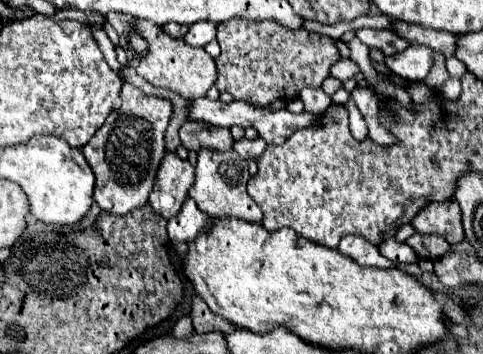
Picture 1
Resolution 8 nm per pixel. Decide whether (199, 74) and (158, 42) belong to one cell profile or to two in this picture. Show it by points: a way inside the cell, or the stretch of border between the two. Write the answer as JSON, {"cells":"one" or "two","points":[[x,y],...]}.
{"cells":"one","points":[[192,69],[176,54],[158,52]]}

